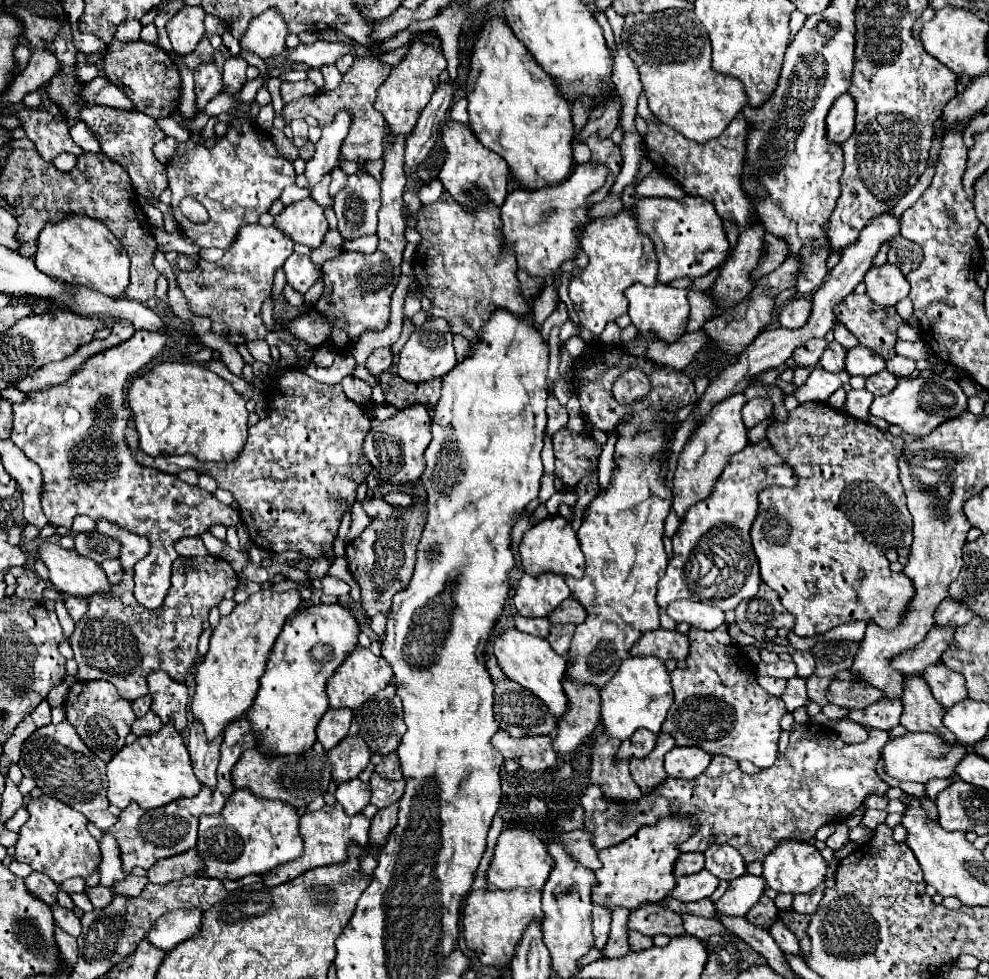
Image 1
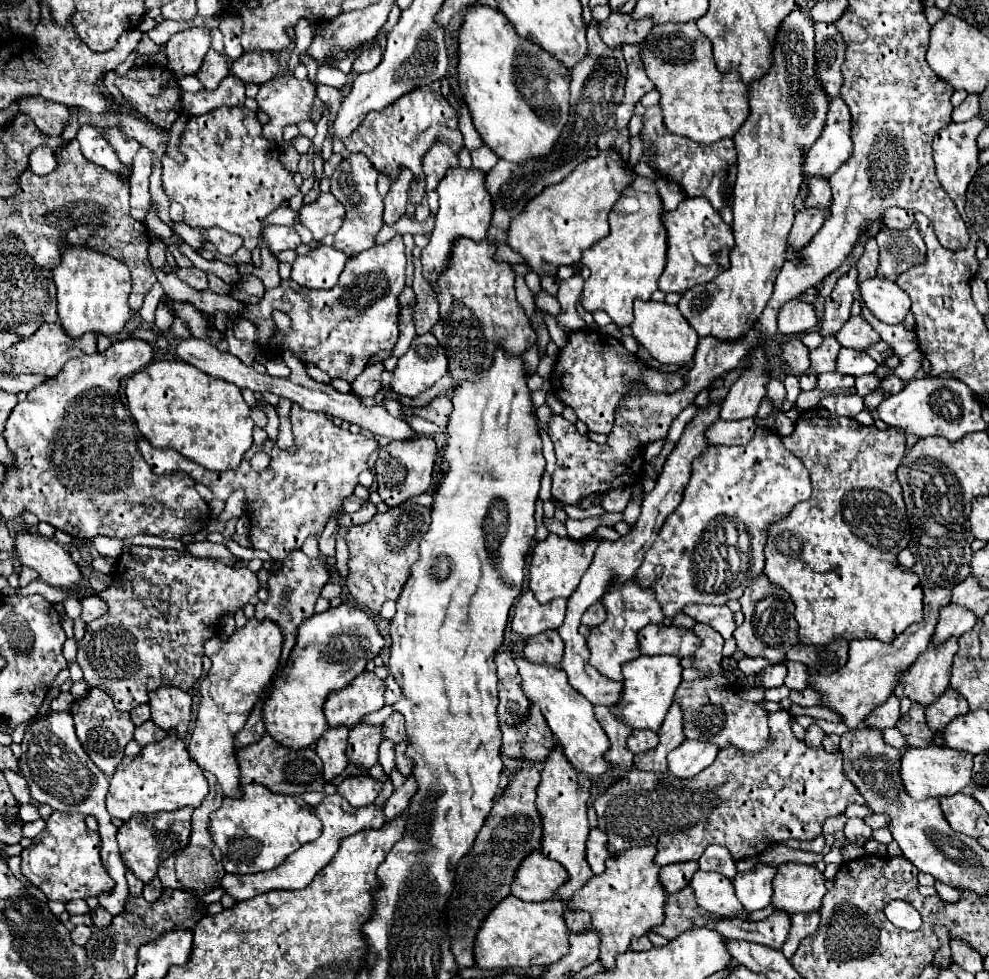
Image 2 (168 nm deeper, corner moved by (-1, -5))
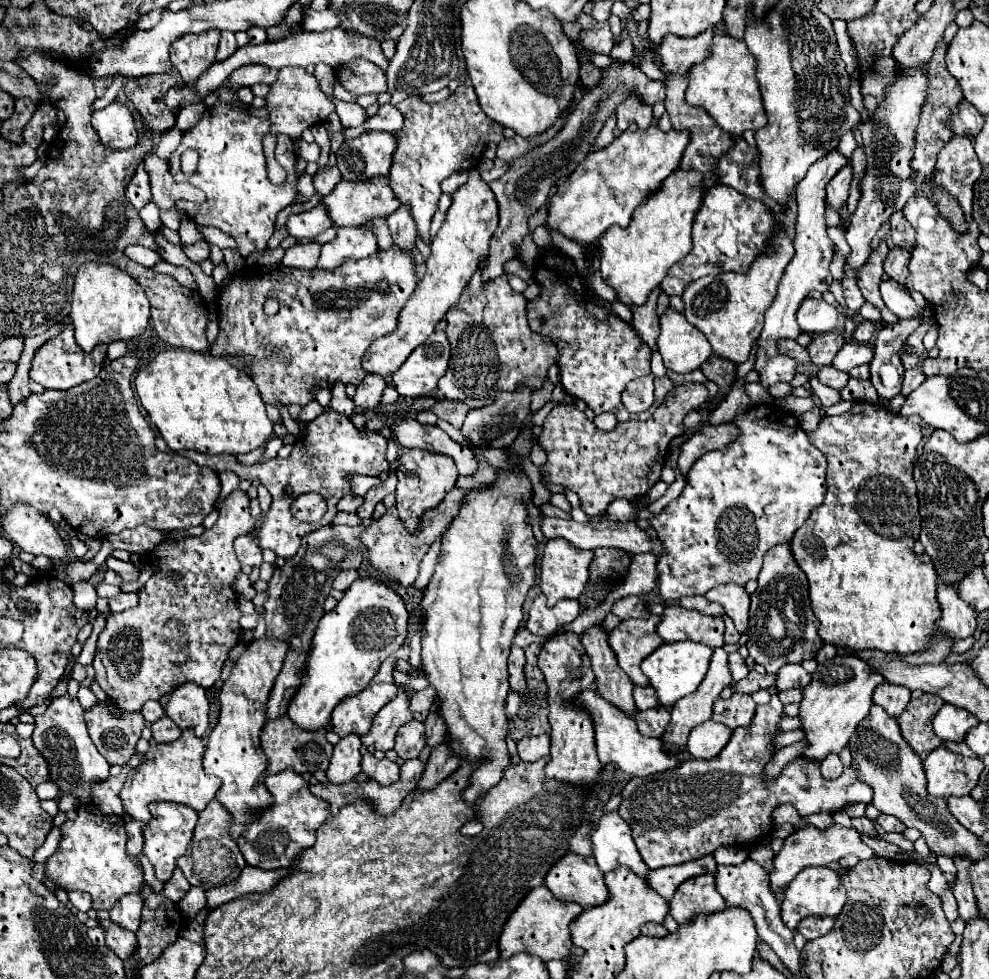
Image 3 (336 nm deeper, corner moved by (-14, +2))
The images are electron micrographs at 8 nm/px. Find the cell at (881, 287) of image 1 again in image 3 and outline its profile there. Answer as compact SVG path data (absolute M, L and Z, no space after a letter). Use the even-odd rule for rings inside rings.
M892 279L882 281L880 283L880 293L882 293L882 299L884 299L886 307L900 319L912 319L920 311L920 307L912 299L910 291L902 283L896 283Z

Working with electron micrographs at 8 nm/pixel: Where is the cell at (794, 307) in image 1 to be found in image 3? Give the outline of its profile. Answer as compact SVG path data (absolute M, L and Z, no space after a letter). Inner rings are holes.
M806 297L798 309L796 319L804 333L828 333L838 325L838 309L824 299Z

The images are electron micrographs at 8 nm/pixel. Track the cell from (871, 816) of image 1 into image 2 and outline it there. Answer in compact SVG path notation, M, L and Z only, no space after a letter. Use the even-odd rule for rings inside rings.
M857 818L847 820L843 832L845 832L847 842L851 842L851 844L863 844L863 842L867 842L869 836L871 836L871 828L869 828L863 820L857 820Z

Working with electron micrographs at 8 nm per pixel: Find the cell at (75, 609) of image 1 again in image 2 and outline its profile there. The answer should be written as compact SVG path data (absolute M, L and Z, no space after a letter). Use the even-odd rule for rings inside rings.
M99 596L83 598L81 604L83 604L83 614L81 614L83 622L91 622L91 620L95 620L107 612L107 602L103 602Z

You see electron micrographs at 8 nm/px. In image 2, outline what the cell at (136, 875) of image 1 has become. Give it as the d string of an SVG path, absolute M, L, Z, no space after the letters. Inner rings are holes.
M153 878L153 882L145 886L145 900L147 902L157 902L159 896L161 896L161 892L163 892L163 886L161 886L159 878Z

